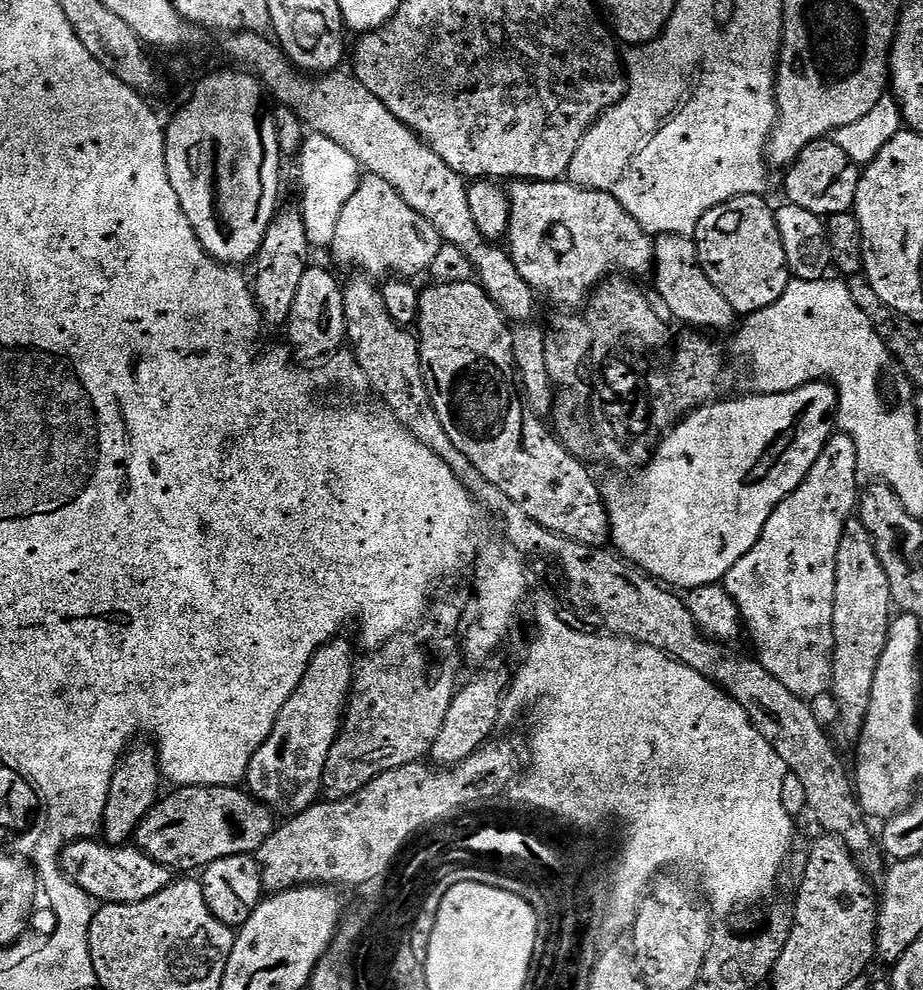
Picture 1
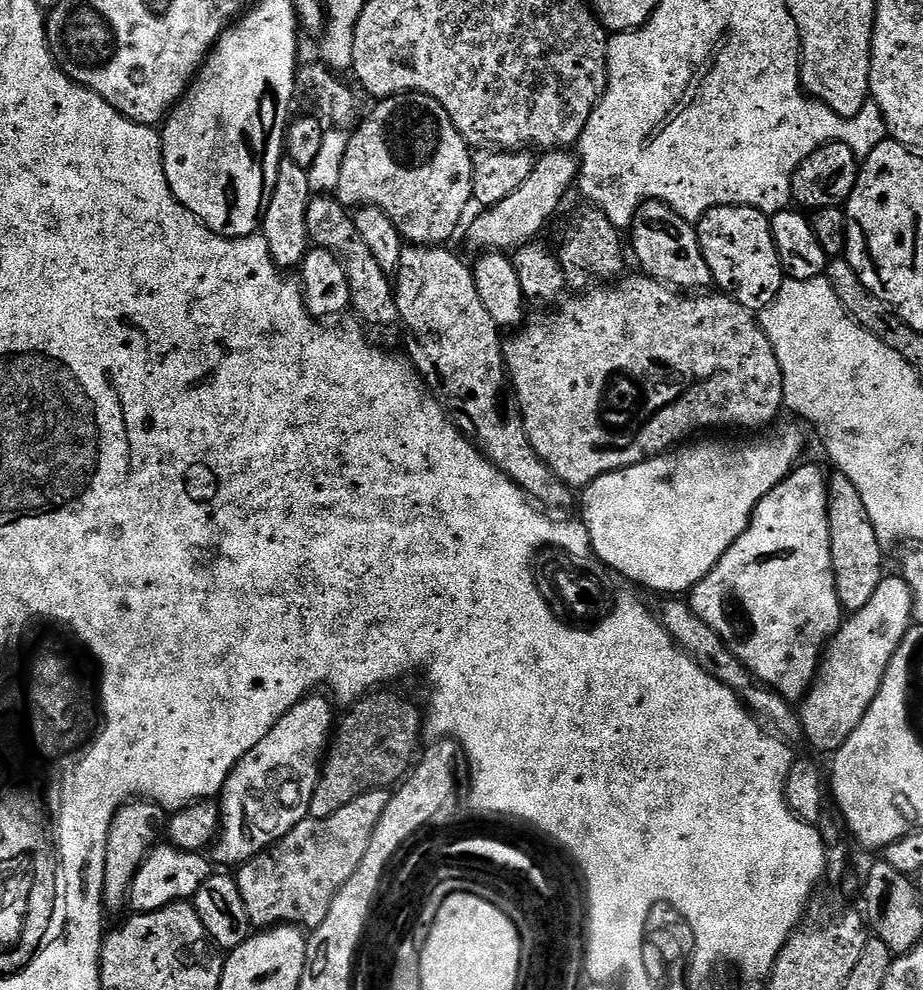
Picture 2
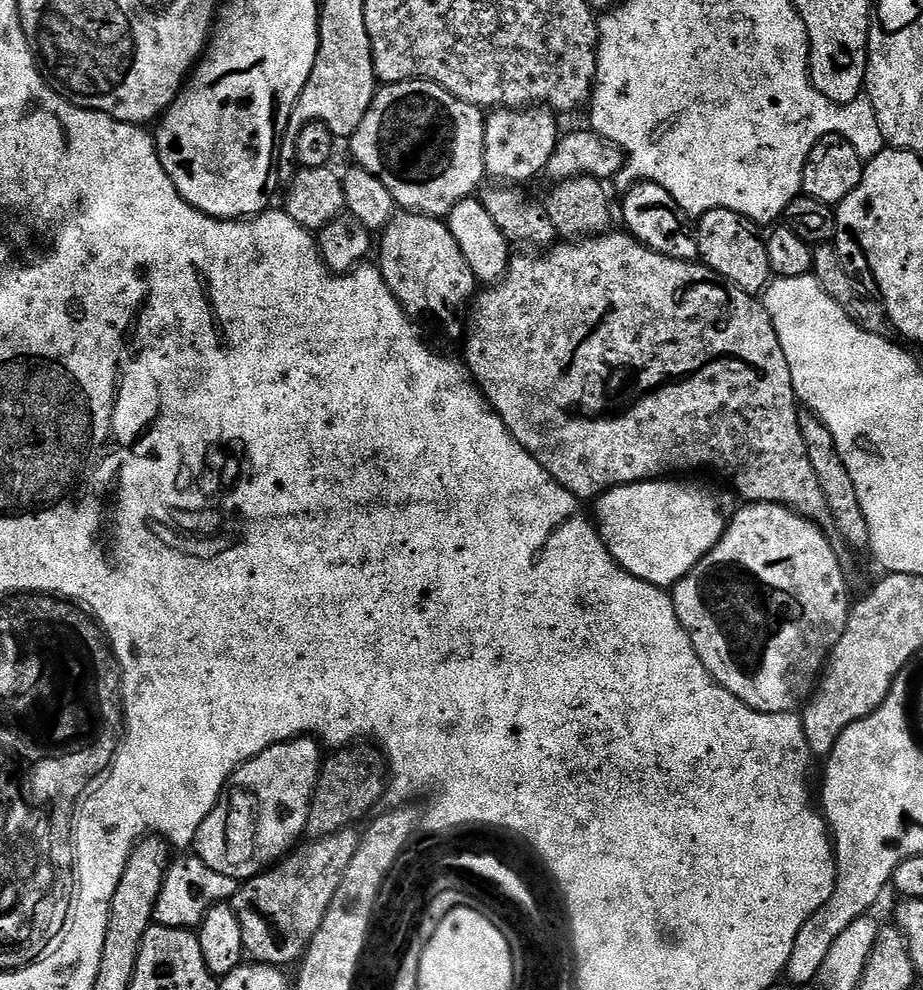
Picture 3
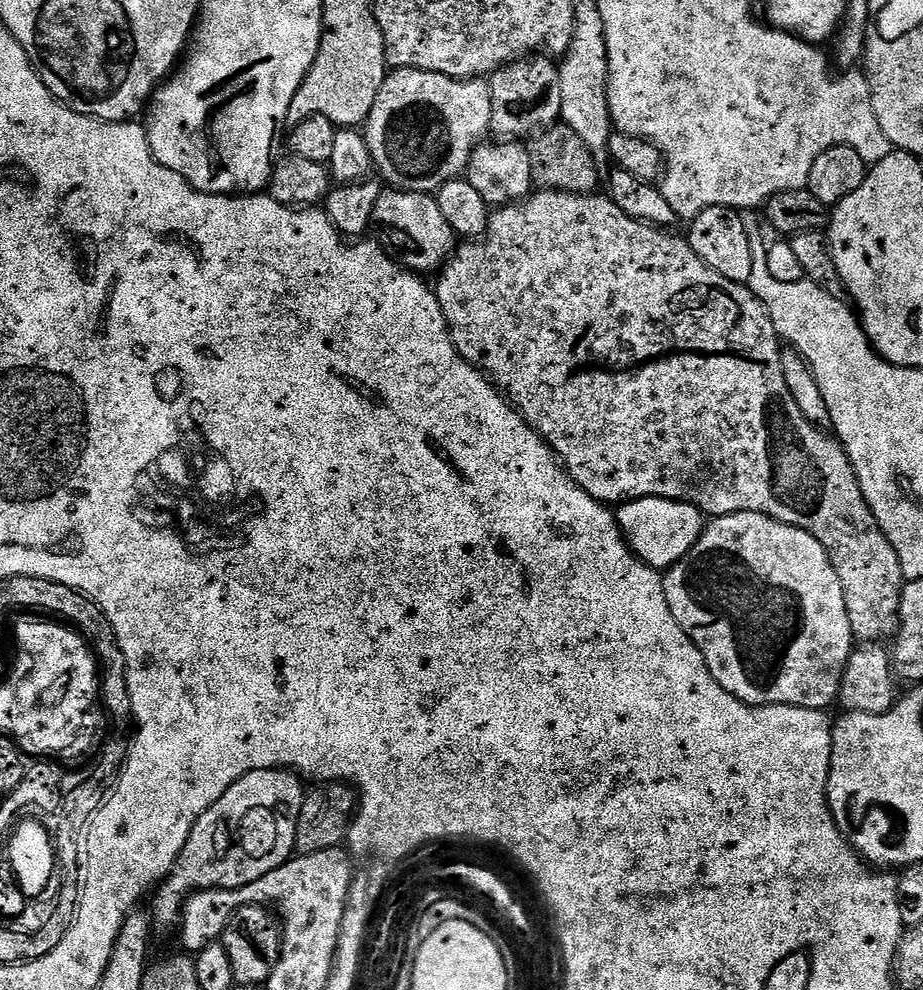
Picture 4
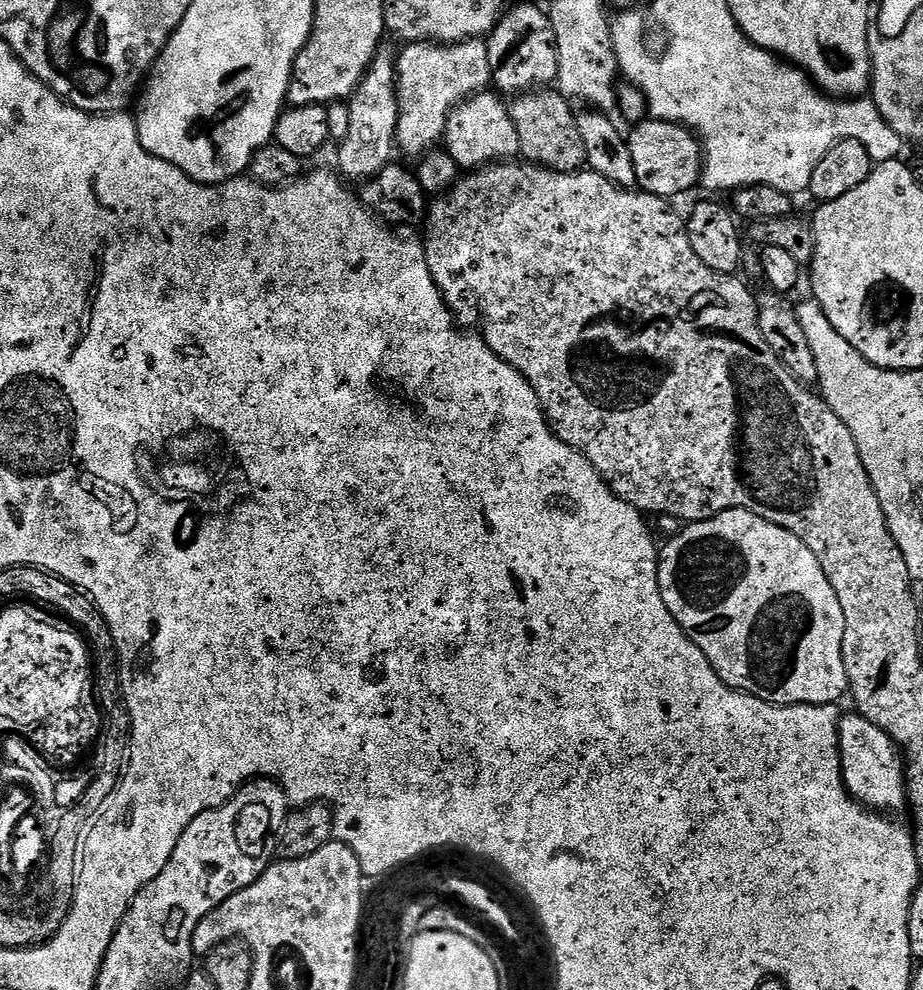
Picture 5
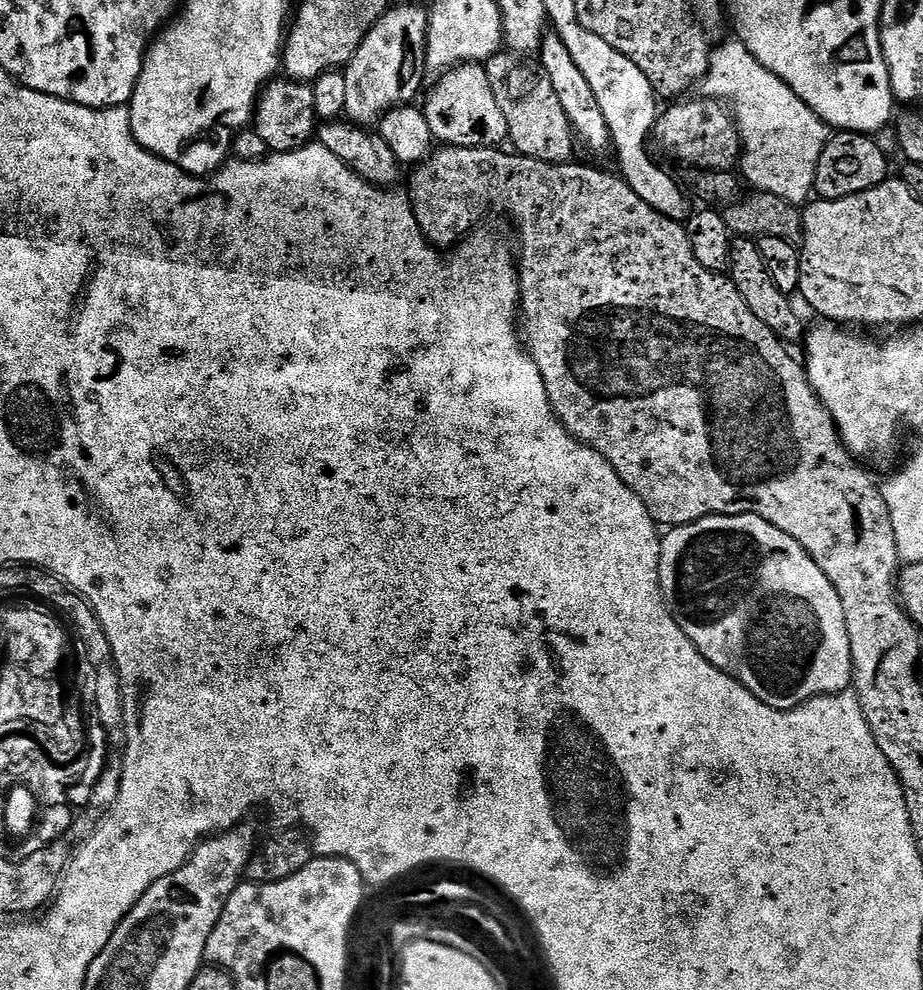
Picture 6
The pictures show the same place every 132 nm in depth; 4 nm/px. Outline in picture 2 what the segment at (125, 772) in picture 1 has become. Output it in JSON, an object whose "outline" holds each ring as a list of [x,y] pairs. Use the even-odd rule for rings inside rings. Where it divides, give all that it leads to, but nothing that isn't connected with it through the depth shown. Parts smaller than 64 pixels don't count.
{"outline":[[[134,800],[123,804],[114,814],[114,822],[110,826],[110,838],[106,842],[106,878],[104,879],[104,906],[109,913],[120,912],[128,904],[128,887],[134,882],[134,874],[142,866],[142,862],[148,857],[153,850],[156,840],[156,823],[165,819],[165,809],[159,804],[150,800]]]}

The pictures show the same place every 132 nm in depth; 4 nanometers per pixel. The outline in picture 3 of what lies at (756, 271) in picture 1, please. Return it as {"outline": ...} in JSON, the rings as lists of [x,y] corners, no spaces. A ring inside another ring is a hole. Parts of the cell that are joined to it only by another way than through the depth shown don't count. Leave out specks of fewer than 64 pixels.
{"outline":[[[715,208],[706,215],[699,217],[695,225],[696,245],[700,251],[699,259],[705,268],[712,268],[719,274],[723,280],[729,280],[731,284],[737,284],[743,292],[753,294],[763,293],[773,279],[772,267],[768,261],[768,245],[762,239],[752,221],[740,216],[737,212],[732,212],[728,208]]]}

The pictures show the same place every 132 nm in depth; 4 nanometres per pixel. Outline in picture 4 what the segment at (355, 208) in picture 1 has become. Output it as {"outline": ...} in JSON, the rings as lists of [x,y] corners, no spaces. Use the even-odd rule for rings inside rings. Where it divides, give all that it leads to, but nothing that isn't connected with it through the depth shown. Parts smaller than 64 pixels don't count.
{"outline":[[[397,68],[385,75],[362,133],[375,171],[380,171],[391,187],[435,194],[446,182],[465,175],[472,152],[487,137],[484,135],[489,135],[491,126],[492,86],[487,79],[455,80],[430,70]]]}

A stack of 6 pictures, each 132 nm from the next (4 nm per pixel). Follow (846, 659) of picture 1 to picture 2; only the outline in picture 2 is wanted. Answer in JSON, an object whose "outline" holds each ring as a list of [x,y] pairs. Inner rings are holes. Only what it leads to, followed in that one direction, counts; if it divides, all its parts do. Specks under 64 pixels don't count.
{"outline":[[[838,470],[828,476],[828,525],[830,526],[830,562],[834,570],[834,586],[838,590],[838,602],[845,613],[853,614],[862,610],[874,590],[884,581],[885,545],[880,543],[866,514],[866,506],[854,487],[854,482]]]}

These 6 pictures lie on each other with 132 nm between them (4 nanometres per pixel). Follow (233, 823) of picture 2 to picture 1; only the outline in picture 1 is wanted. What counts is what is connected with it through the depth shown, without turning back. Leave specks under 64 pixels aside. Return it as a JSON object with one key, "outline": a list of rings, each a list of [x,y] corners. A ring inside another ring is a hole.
{"outline":[[[344,639],[332,640],[317,650],[316,657],[308,663],[308,669],[302,682],[296,687],[294,694],[290,694],[286,706],[282,706],[282,710],[274,722],[274,730],[270,730],[266,742],[262,742],[262,746],[254,754],[248,767],[247,791],[251,792],[261,804],[267,804],[273,812],[283,814],[285,817],[296,816],[298,813],[304,812],[310,805],[317,803],[322,796],[326,758],[330,754],[330,746],[334,746],[336,735],[340,732],[352,690],[354,675],[352,644]]]}

